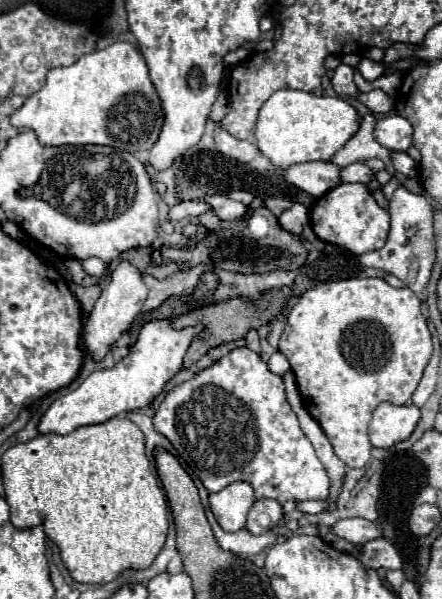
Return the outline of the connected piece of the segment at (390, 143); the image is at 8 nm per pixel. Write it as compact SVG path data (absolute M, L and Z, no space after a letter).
M385 116L377 120L375 138L381 146L393 152L407 152L413 144L413 126L403 116Z

